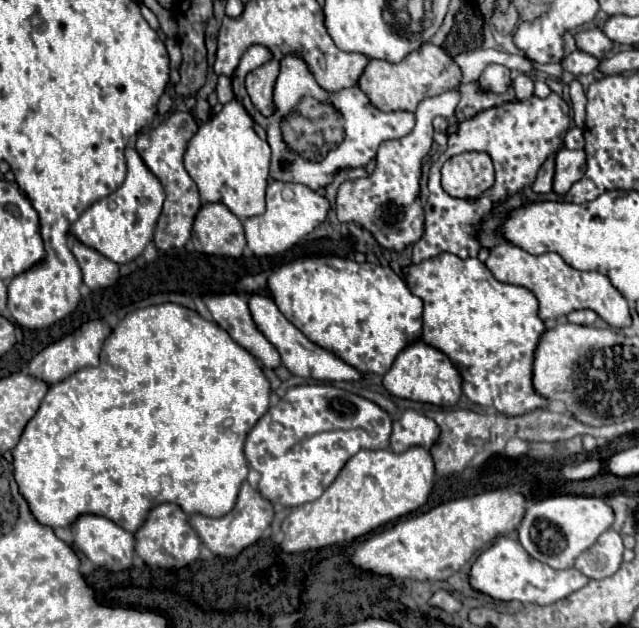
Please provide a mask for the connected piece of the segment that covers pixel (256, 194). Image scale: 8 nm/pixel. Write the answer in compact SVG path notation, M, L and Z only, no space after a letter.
M239 101L223 105L207 123L199 127L185 151L185 169L197 183L205 203L223 203L241 221L263 215L265 189L269 177L271 149L253 131L253 119Z

